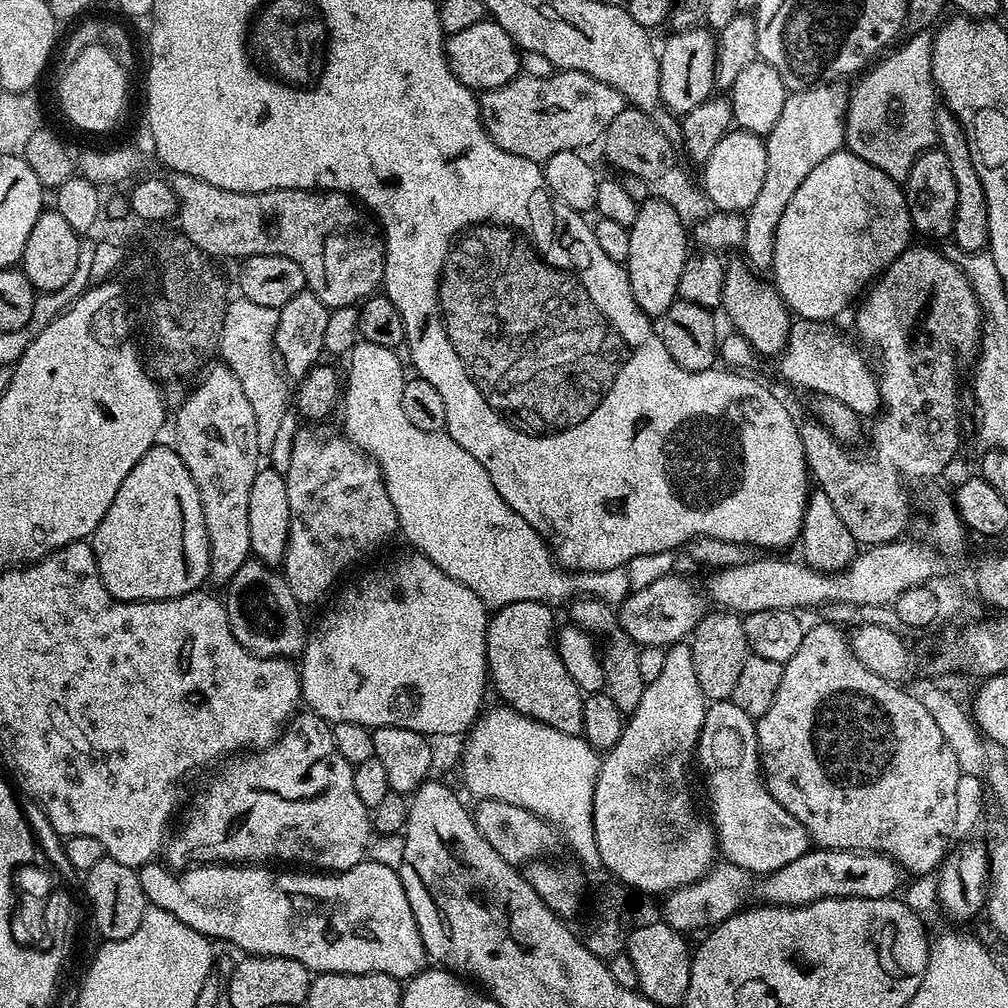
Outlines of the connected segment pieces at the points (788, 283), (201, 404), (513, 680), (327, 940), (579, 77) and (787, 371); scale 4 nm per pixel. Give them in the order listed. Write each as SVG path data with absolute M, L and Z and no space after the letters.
M835 152L810 170L806 182L802 182L794 198L790 198L782 222L778 222L771 267L774 286L789 311L798 318L828 320L838 315L853 299L854 302L866 285L875 281L910 247L911 240L908 239L911 236L914 236L914 229L903 187L853 152Z
M216 362L209 372L208 370L209 368L199 377L200 385L196 384L180 406L175 409L174 447L182 462L186 462L186 470L190 470L190 478L194 478L194 486L198 486L208 535L210 550L208 571L211 579L227 582L230 578L234 578L234 574L238 574L238 568L252 556L250 521L246 517L250 515L250 486L254 486L256 473L262 467L262 455L257 445L257 427L253 408L250 407L249 399L242 392L242 385L238 382L238 378L223 362Z
M510 602L491 613L486 634L490 684L496 687L497 694L504 699L501 701L506 702L507 707L554 730L562 730L562 734L578 736L584 730L585 693L581 692L574 678L570 678L566 666L562 666L552 628L552 612L553 609L542 602Z
M371 858L365 859L363 864L354 866L350 870L331 874L317 874L312 870L280 870L284 872L275 872L272 869L275 867L253 866L251 864L198 864L183 870L173 870L163 863L161 864L160 862L153 862L139 869L138 875L140 885L144 891L145 901L153 908L161 908L170 914L174 914L174 918L178 918L178 922L186 922L186 926L190 926L190 930L198 930L198 934L207 936L216 942L225 940L226 943L241 948L241 953L250 956L290 958L294 962L302 962L302 966L306 966L309 972L313 974L340 972L343 976L357 976L367 972L377 972L378 974L393 976L396 980L404 982L425 971L426 953L424 943L418 930L418 924L415 921L414 911L410 908L410 898L406 898L404 881L401 880L399 871L382 865Z
M556 70L548 77L530 77L521 74L506 86L495 88L479 97L480 120L488 137L501 148L518 158L543 162L559 152L585 150L603 137L605 130L622 114L626 101L622 93L614 90L606 82L590 78L590 74Z
M789 331L788 345L778 357L781 378L788 384L809 388L812 394L838 398L842 406L850 406L861 418L875 417L882 408L880 389L863 354L844 336L811 336L796 331Z

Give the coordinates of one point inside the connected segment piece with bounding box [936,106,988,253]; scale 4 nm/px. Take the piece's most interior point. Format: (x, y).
(970, 230)

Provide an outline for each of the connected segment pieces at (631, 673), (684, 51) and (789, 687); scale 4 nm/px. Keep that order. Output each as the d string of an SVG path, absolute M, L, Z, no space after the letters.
M584 594L573 599L567 608L567 619L571 623L588 633L593 641L604 640L604 648L602 644L600 652L600 665L604 671L604 688L608 696L614 698L614 702L618 702L620 712L631 714L638 706L638 702L642 702L644 693L645 682L642 673L638 670L638 654L641 645L636 644L634 638L630 638L630 634L626 634L626 630L622 630L617 609L604 600Z
M693 26L685 32L673 31L671 35L658 52L660 89L668 111L685 114L706 102L716 88L716 36L704 26Z
M816 624L805 631L802 646L798 646L798 650L794 650L791 658L784 663L782 682L774 703L766 714L757 719L756 739L760 748L761 771L771 796L806 826L809 837L817 847L880 852L915 877L931 875L943 863L950 846L947 841L955 833L956 782L961 776L958 760L921 697L916 694L911 696L904 686L897 686L893 681L874 674L874 670L866 670L866 666L854 658L845 629L835 628L832 624Z

